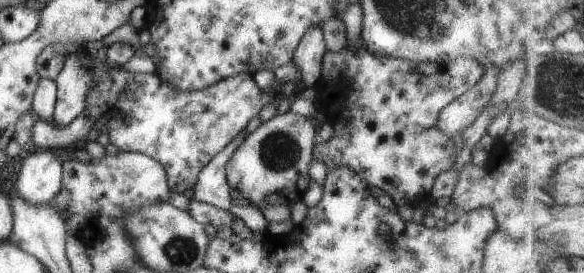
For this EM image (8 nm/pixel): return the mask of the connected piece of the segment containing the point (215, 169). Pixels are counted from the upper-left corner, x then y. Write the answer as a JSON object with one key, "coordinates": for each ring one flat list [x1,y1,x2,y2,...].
{"coordinates":[[241,129,229,144,226,144,198,172,195,184,192,186,192,199,198,203,207,203,218,209,227,211,232,206,232,188,228,185,225,164,232,156,237,146,245,138,245,129]]}

